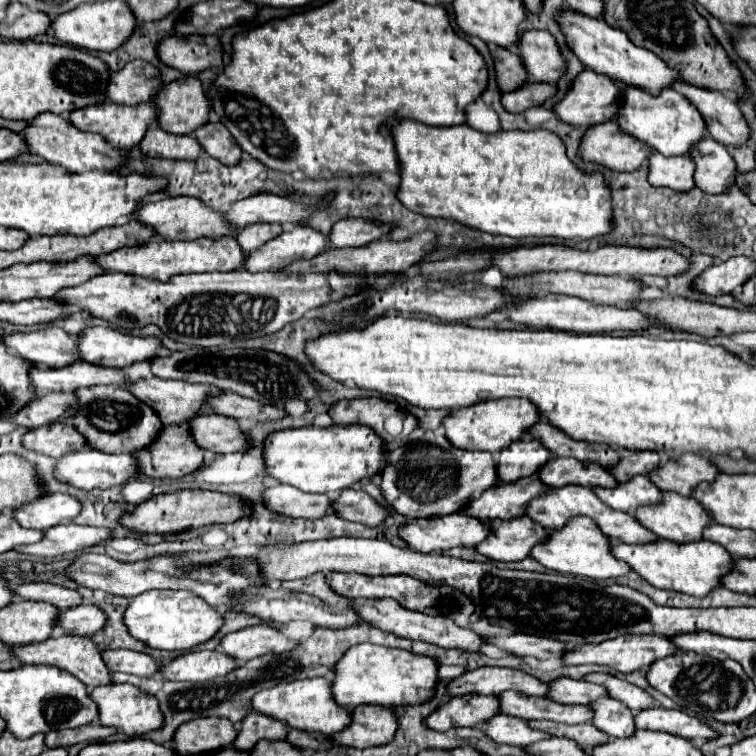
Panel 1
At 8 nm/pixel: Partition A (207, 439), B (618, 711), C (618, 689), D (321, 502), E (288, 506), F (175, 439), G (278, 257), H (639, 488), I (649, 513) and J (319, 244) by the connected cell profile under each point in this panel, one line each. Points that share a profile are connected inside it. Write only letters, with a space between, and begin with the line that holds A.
A
B
C
D E
F
G J
H
I

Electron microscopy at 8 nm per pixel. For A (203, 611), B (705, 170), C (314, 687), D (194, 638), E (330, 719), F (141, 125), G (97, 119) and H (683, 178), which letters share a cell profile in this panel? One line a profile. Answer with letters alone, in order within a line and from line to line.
A D
B
C E
F G
H

